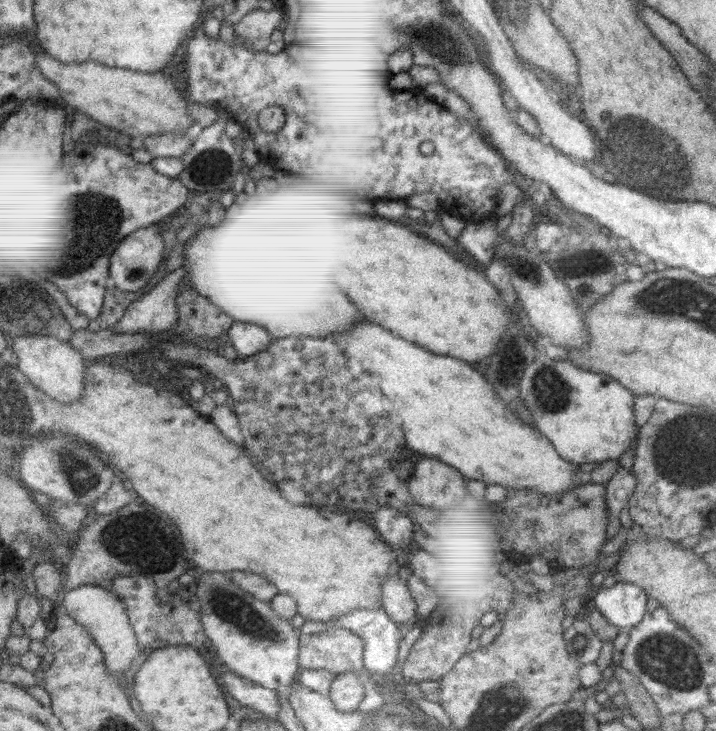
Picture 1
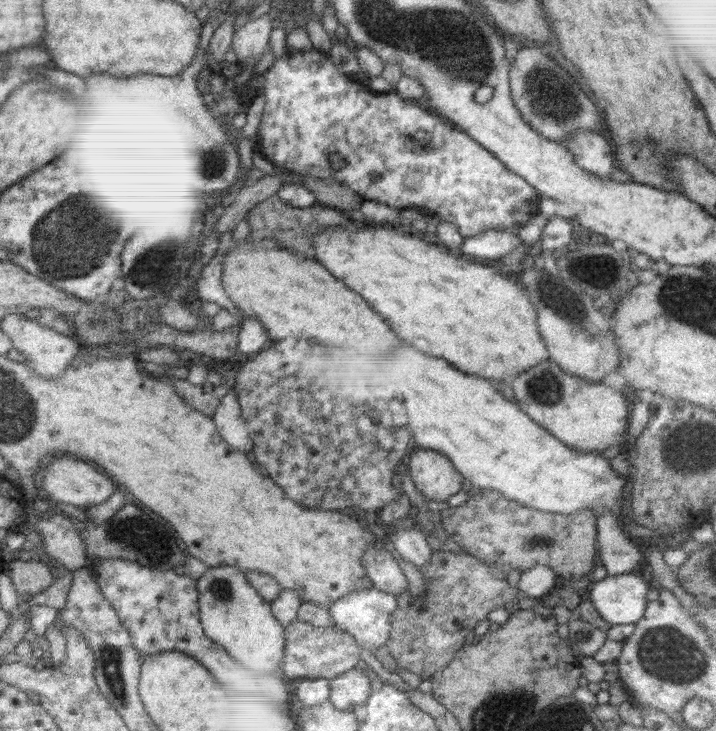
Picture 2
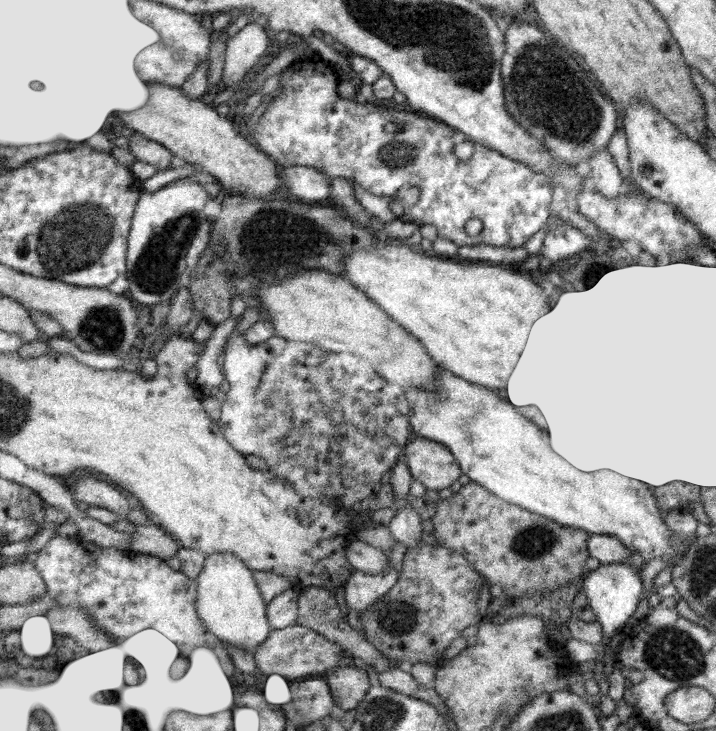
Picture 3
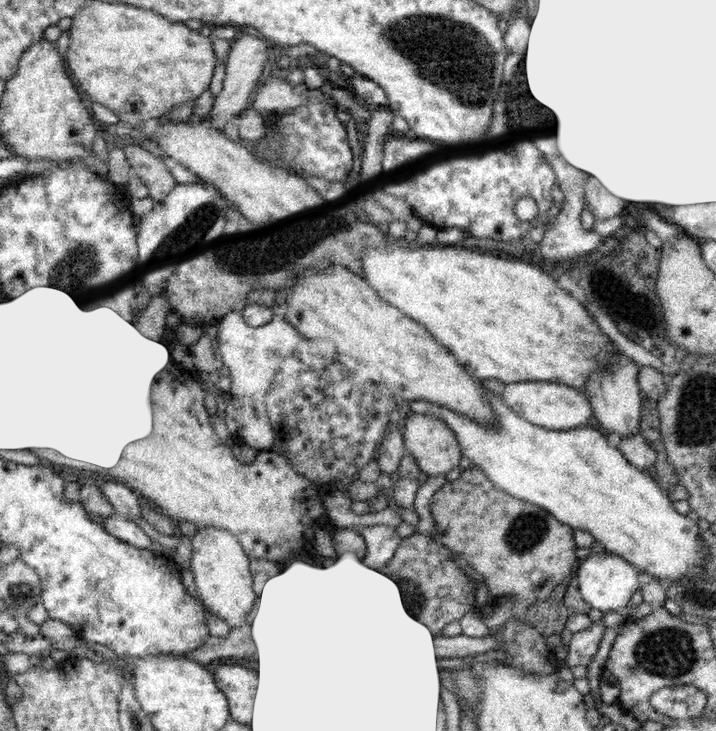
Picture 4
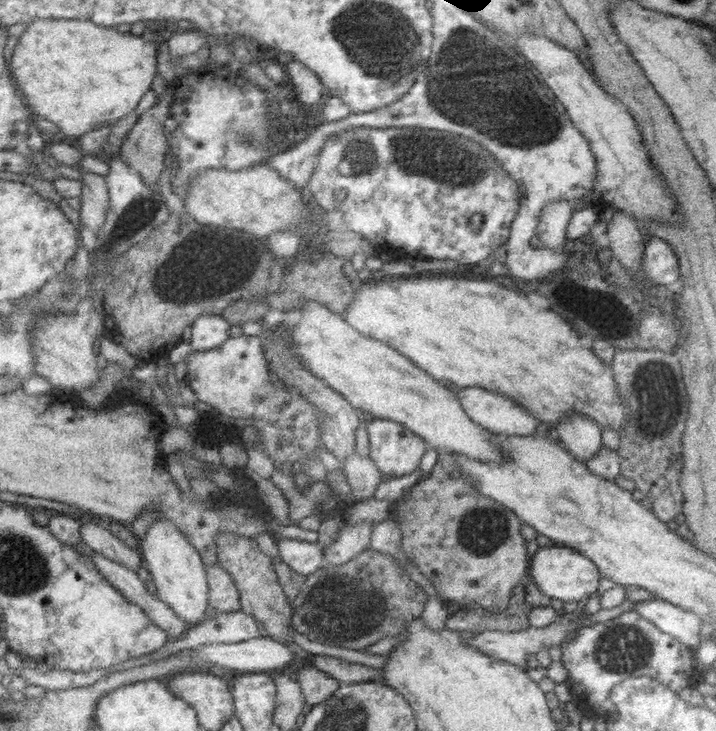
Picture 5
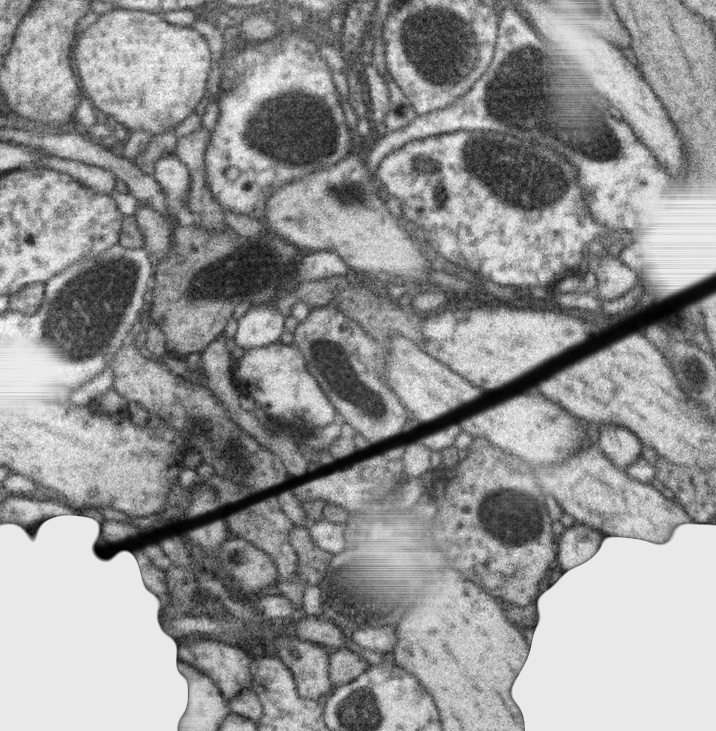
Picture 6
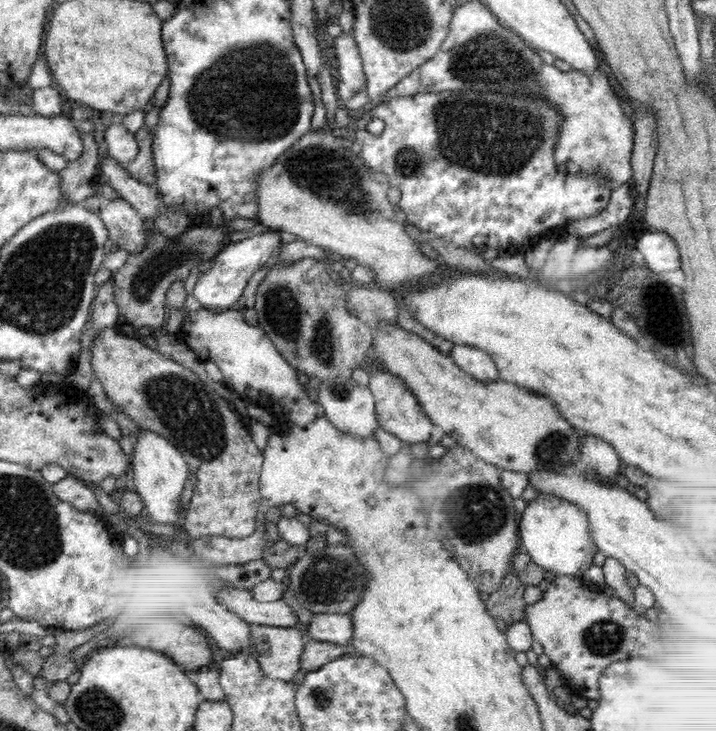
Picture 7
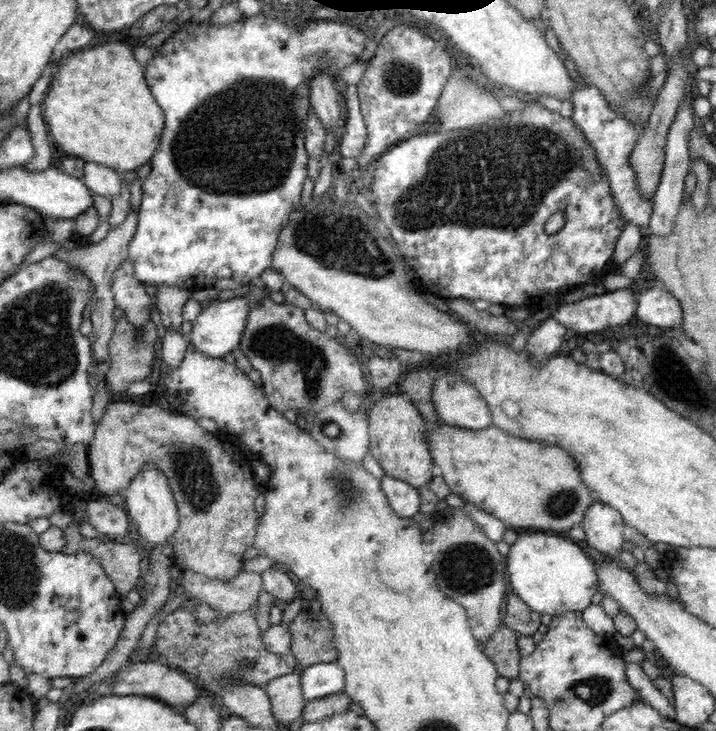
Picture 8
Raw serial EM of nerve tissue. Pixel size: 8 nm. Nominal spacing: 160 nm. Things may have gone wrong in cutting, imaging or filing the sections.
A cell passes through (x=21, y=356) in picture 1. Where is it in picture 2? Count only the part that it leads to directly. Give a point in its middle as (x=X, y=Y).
(x=47, y=353)

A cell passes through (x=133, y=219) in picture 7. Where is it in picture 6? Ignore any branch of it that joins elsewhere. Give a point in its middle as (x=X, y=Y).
(x=157, y=240)

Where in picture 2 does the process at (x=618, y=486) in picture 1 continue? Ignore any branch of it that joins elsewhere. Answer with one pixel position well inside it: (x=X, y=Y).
(x=619, y=555)

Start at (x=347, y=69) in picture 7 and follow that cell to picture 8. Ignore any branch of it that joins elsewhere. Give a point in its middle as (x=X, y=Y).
(x=355, y=136)

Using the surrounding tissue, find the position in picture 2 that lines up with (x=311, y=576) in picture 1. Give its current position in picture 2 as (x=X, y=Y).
(x=311, y=576)

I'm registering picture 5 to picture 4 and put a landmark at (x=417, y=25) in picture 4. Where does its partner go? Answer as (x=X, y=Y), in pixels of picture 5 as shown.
(x=350, y=13)

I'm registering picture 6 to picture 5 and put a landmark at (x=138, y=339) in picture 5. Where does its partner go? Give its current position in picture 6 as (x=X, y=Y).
(x=191, y=336)

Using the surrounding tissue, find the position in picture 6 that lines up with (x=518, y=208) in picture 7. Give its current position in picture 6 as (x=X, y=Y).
(x=561, y=247)

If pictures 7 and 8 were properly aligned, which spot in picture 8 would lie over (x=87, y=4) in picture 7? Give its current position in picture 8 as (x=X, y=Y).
(x=83, y=56)

